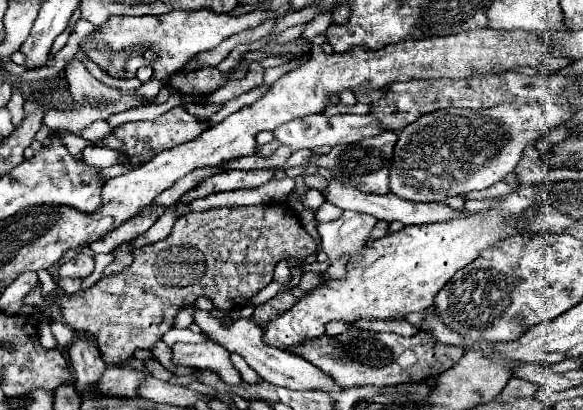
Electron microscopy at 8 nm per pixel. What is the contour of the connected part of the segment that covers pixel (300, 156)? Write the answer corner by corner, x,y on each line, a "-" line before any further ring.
310,149
297,150
284,164
284,168
305,165
308,162
308,160
313,156
315,156
315,153

